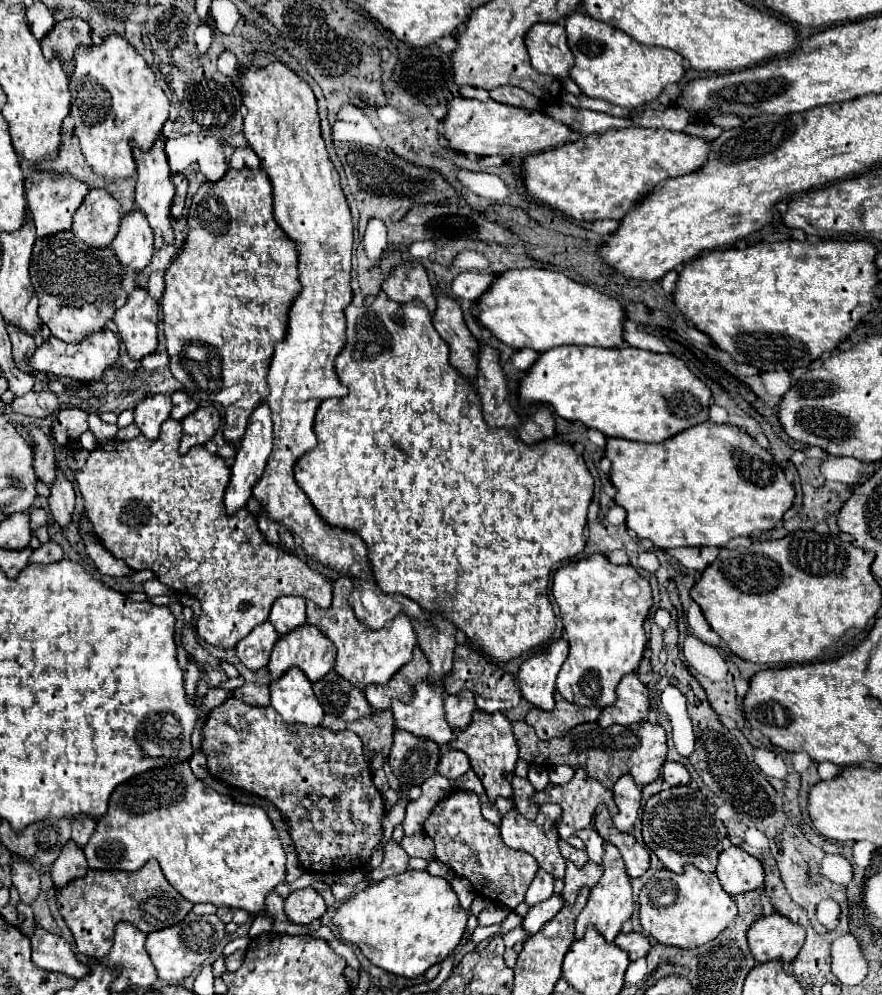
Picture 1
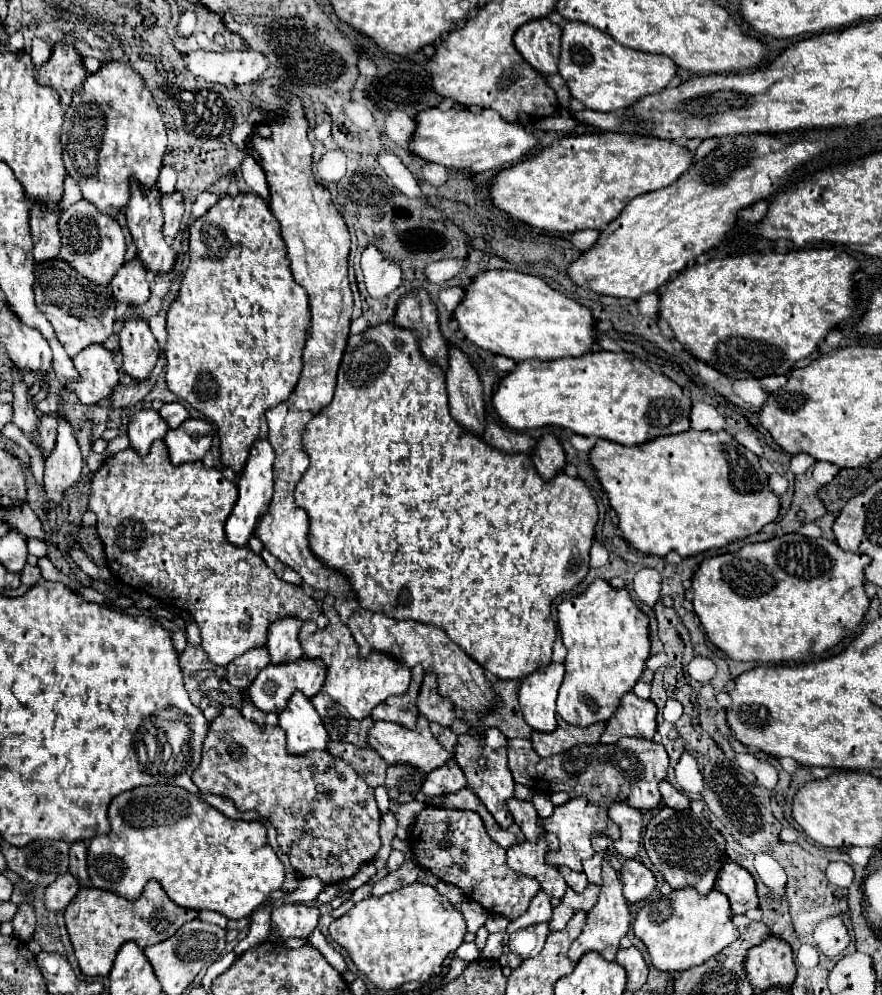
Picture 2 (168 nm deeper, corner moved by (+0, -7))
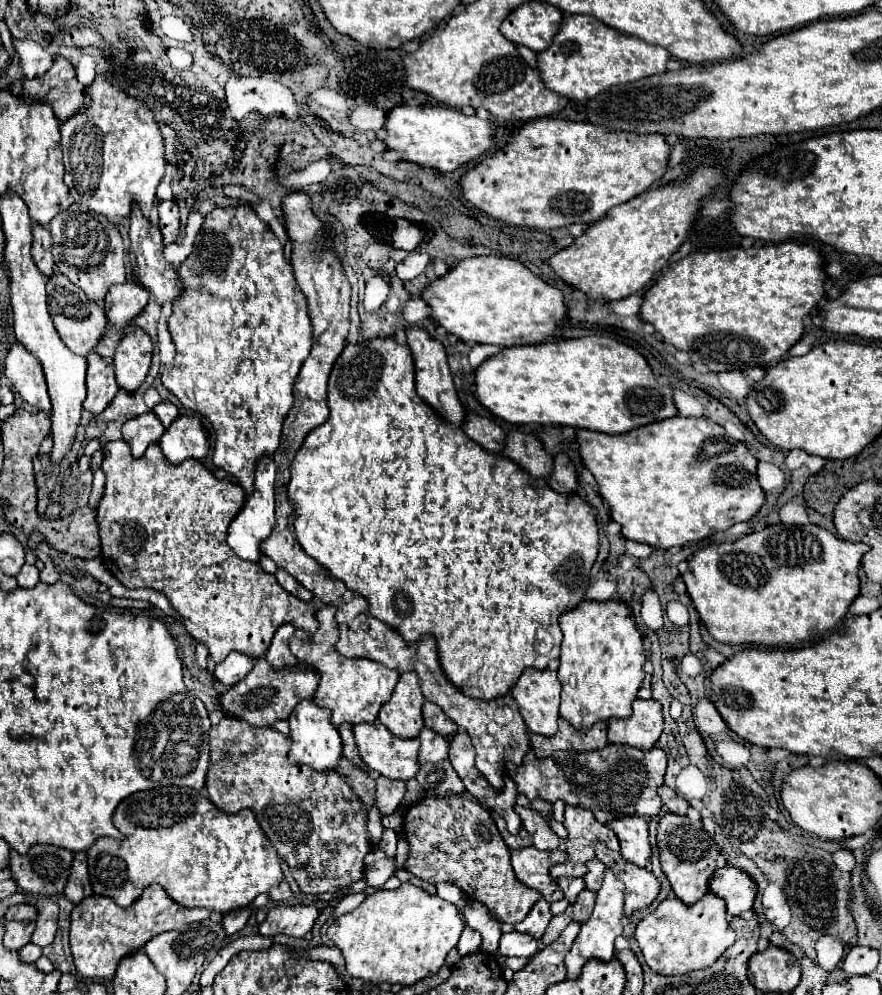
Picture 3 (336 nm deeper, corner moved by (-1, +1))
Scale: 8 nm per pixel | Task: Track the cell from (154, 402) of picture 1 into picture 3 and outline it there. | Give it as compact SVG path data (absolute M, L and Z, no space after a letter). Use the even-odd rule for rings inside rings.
M153 411L131 417L123 423L123 439L131 445L133 457L141 457L151 443L157 443L165 427Z

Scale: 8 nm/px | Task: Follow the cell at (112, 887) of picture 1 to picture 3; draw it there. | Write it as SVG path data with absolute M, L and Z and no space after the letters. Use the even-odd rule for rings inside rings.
M149 885L141 897L129 907L119 907L111 897L91 895L77 903L71 911L71 953L81 977L113 979L119 961L131 951L143 947L149 939L159 933L181 929L187 923L203 921L211 915L211 909L187 909L175 905L167 897L161 885Z

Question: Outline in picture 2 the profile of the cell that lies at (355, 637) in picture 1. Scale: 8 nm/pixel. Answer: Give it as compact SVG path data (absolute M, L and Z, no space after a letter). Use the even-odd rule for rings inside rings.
M330 595L322 603L322 613L330 619L330 625L326 629L316 629L314 621L306 621L298 633L298 641L302 645L304 657L324 661L328 671L322 687L324 693L328 693L338 705L342 705L350 713L352 719L358 721L370 717L370 711L388 697L406 693L410 685L410 671L402 669L402 665L394 665L390 657L382 657L378 653L370 653L368 659L360 659L358 645L354 645L354 639L350 637L350 629L340 623L338 613L332 609Z

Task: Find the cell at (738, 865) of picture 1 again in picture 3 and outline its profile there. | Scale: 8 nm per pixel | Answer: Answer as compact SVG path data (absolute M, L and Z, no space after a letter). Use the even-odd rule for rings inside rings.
M725 865L719 867L711 877L709 891L725 899L727 913L733 917L733 915L743 915L753 907L757 885L747 871L737 869L733 865Z

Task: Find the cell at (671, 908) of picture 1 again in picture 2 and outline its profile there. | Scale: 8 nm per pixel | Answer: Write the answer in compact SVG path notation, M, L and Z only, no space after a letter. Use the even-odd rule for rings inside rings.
M690 887L672 891L670 895L650 897L634 919L632 931L646 945L650 961L658 971L692 969L738 939L738 929L730 919L728 897L716 889L708 895L700 895Z

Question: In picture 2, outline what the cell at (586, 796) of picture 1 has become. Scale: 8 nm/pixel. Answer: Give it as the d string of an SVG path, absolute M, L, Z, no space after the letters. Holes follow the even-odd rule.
M578 797L578 799L570 799L568 803L564 803L564 807L556 807L554 815L548 817L548 819L542 819L542 827L544 831L556 831L560 827L560 821L562 821L562 815L564 815L564 833L554 833L560 841L560 851L549 852L546 856L546 862L550 863L552 867L570 867L572 871L580 871L582 867L582 861L590 859L594 855L592 851L592 845L590 845L590 839L594 833L604 833L606 837L610 837L612 841L618 841L620 833L618 833L618 827L610 821L606 809L598 809L596 805L590 805L584 797Z

